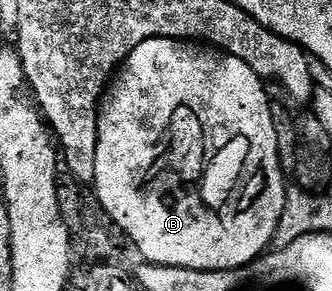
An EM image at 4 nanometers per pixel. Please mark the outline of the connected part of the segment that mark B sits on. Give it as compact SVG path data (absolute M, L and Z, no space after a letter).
M153 36L140 42L128 53L102 94L98 110L98 141L96 142L96 174L93 189L104 210L115 225L126 231L126 236L142 251L143 261L172 268L217 270L223 266L245 266L267 251L270 238L280 226L285 209L288 182L277 156L275 127L272 126L268 94L261 76L239 56L217 46L193 40L174 40L170 36Z

